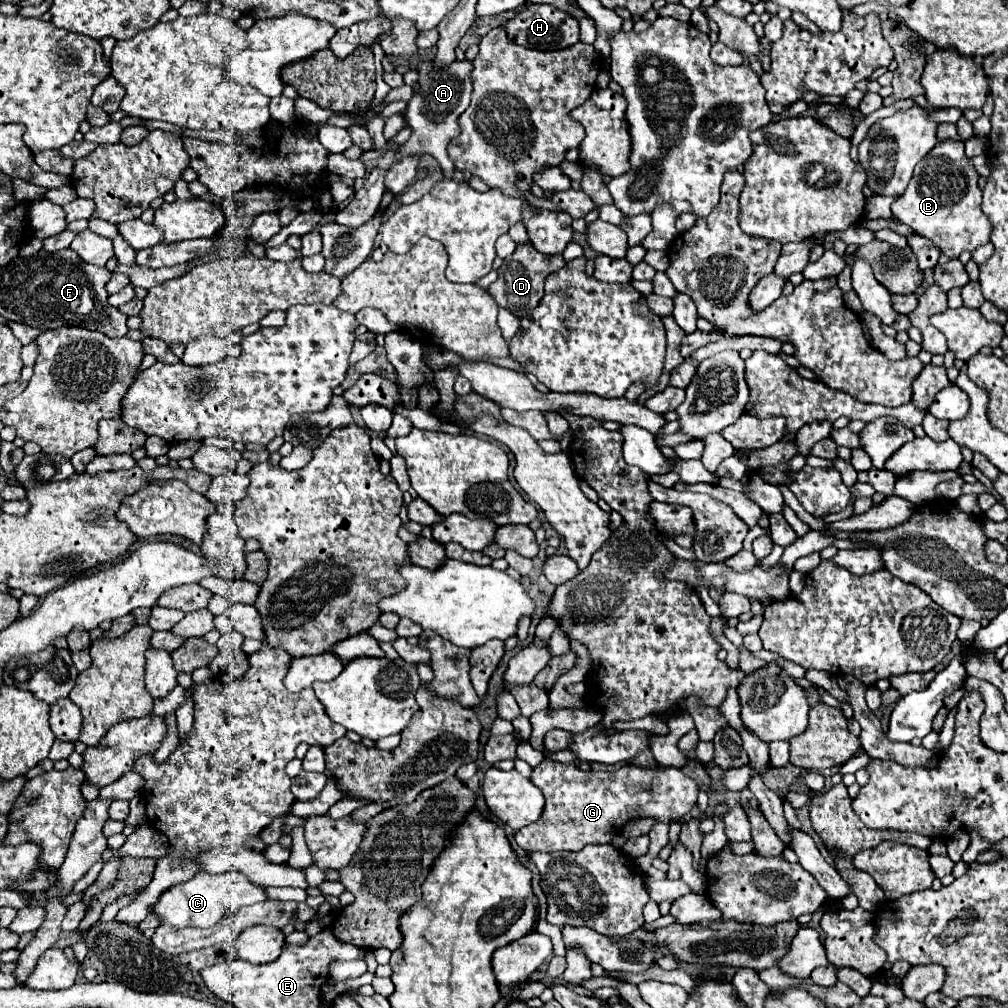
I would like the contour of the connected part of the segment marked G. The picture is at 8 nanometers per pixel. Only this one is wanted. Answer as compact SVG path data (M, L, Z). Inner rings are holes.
M543 760L533 768L531 780L543 790L545 808L535 824L515 832L515 842L525 852L579 852L587 844L609 844L611 838L633 818L679 822L697 802L695 780L677 768L645 770L627 764L615 772L583 772L575 764Z

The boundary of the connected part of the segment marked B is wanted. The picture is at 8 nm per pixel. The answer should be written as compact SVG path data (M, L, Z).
M939 142L931 150L931 166L917 166L905 194L893 202L893 216L937 244L947 258L959 258L961 252L973 252L991 238L991 222L981 212L981 188L977 180L979 174L965 156L963 142Z

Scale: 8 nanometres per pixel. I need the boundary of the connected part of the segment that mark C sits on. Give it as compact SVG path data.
M223 872L223 874L195 874L189 882L173 886L169 892L161 894L159 902L153 906L153 914L163 918L163 924L173 928L199 926L211 928L215 926L227 912L237 912L241 906L255 904L267 900L265 888L251 884L241 872Z

